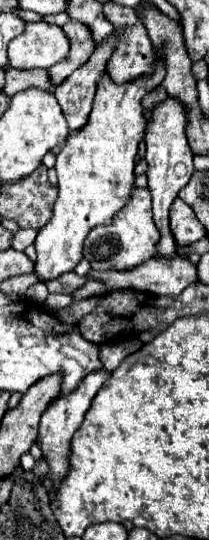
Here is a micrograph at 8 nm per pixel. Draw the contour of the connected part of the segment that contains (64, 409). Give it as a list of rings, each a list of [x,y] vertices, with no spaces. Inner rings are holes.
[[[104,369],[100,373],[92,373],[92,377],[88,377],[88,381],[84,381],[84,385],[80,385],[80,389],[76,389],[76,393],[72,393],[72,397],[60,397],[60,401],[52,401],[48,405],[48,409],[42,415],[40,421],[40,431],[38,431],[38,447],[42,449],[42,457],[48,461],[48,479],[52,483],[52,489],[56,489],[60,485],[60,481],[64,479],[64,475],[68,475],[70,471],[70,439],[76,433],[76,429],[80,427],[86,411],[90,409],[90,403],[94,399],[94,395],[98,393],[98,389],[104,385],[104,381],[108,379],[110,373],[106,373]]]

